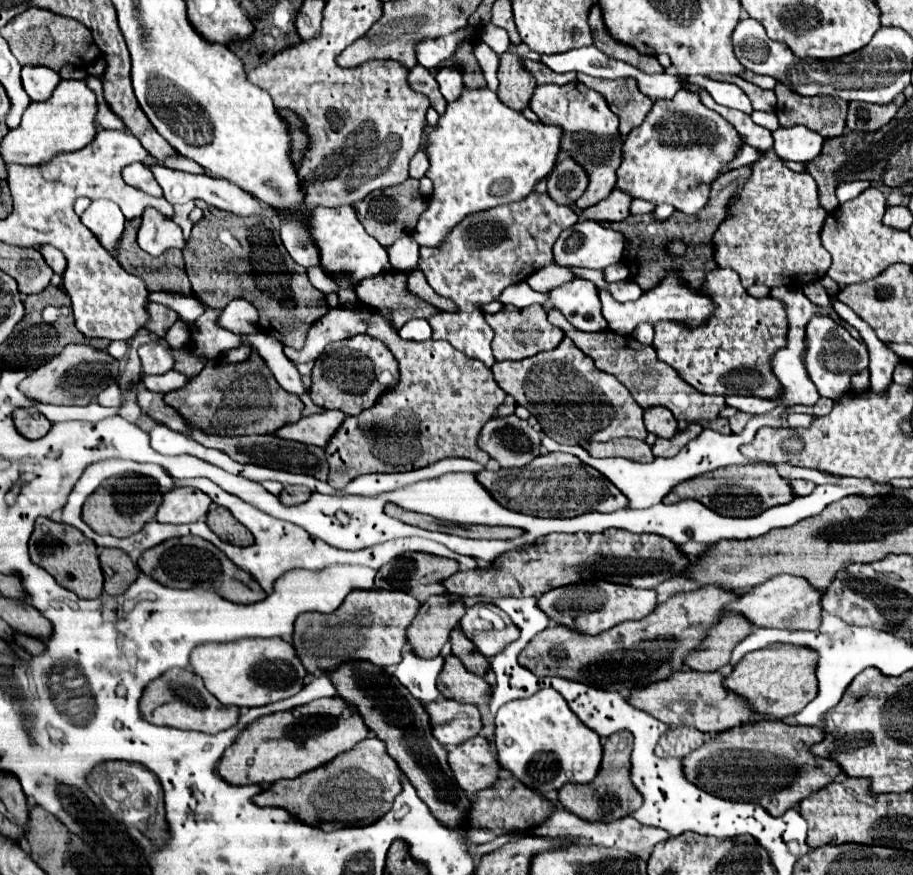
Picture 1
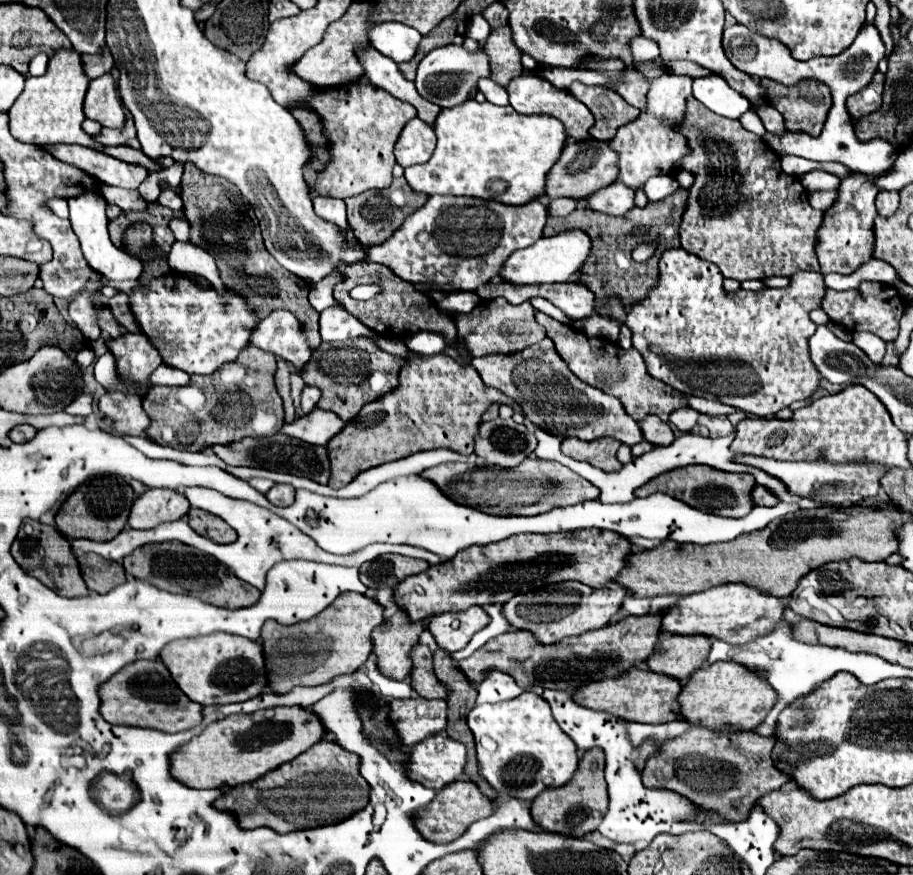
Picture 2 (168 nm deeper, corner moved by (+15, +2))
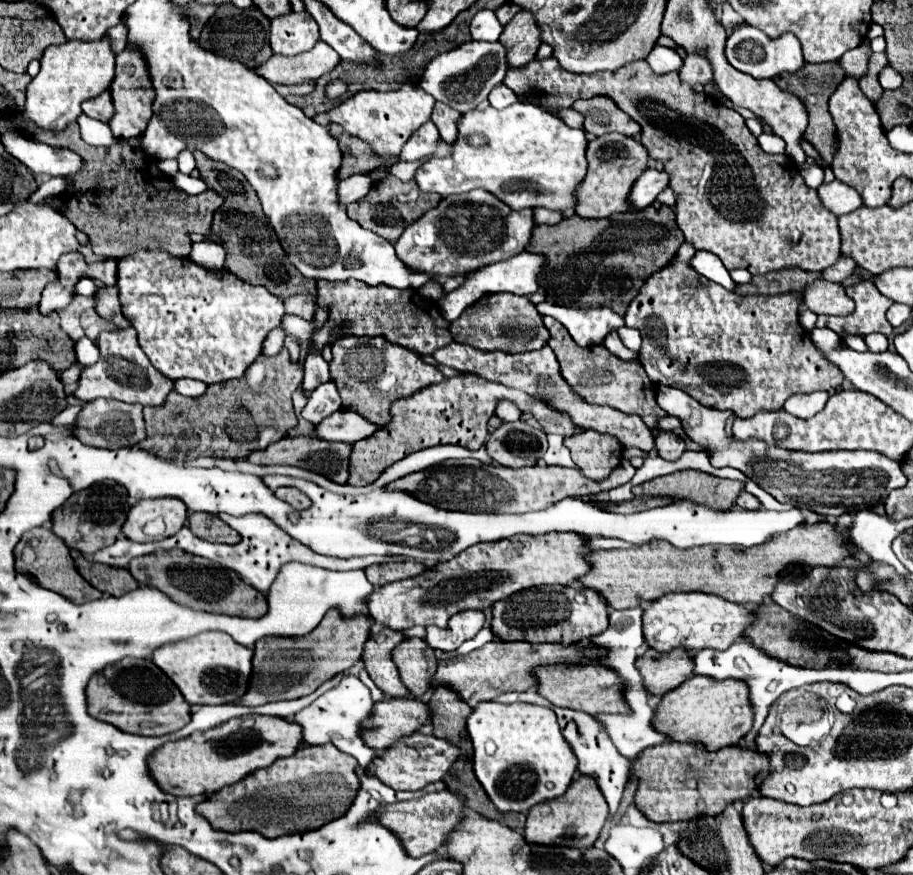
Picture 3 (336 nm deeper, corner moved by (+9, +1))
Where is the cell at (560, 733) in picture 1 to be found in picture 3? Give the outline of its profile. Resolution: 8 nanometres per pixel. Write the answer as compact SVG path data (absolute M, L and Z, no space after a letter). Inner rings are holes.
M480 702L468 716L468 732L474 744L474 772L490 800L500 812L528 812L534 804L558 798L566 792L574 774L578 770L578 758L566 738L560 732L556 714L552 708L536 704L500 704L500 702ZM486 740L494 740L496 754L488 756L484 750Z

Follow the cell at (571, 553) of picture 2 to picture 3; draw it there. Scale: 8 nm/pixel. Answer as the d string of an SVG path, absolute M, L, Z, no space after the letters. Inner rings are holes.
M542 534L542 536L512 536L500 542L470 546L456 558L438 564L424 574L378 588L368 602L372 620L394 630L412 626L446 626L460 610L484 610L498 600L504 600L520 590L542 584L570 586L580 580L592 566L586 560L588 540L574 534Z

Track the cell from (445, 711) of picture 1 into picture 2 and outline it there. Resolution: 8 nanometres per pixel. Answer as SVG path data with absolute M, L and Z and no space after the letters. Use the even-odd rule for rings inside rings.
M394 699L390 701L388 719L400 741L408 747L442 731L446 727L446 701L442 699Z

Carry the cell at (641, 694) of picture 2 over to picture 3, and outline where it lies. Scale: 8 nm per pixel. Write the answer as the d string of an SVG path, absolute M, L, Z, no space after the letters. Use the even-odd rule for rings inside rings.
M602 664L584 666L548 666L536 672L538 692L554 706L582 710L586 714L628 714L630 706L624 698L624 686L620 676Z

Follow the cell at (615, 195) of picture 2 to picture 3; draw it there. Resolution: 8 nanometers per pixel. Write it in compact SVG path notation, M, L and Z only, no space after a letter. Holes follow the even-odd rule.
M646 168L642 172L642 176L634 182L630 194L628 194L628 204L634 210L642 210L650 204L654 204L656 194L662 192L668 186L668 178L666 172L658 172L654 168Z

